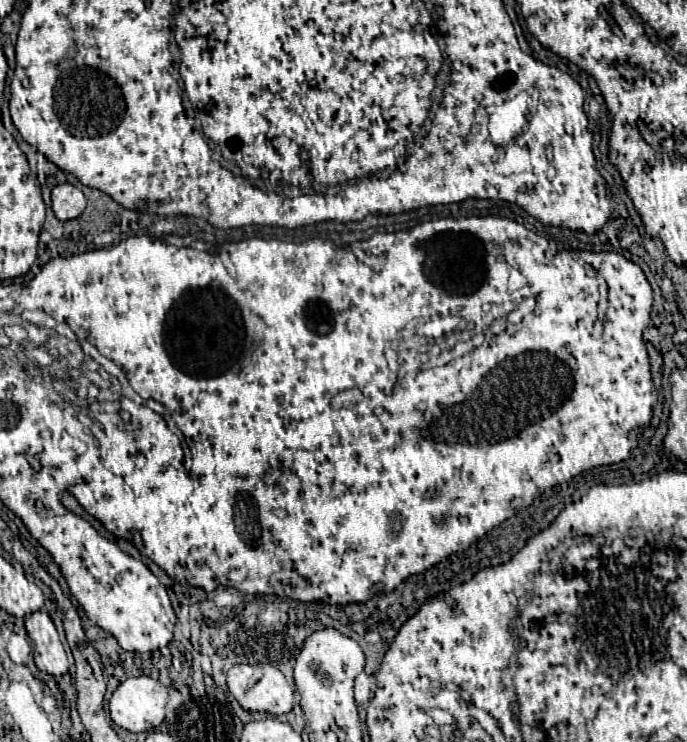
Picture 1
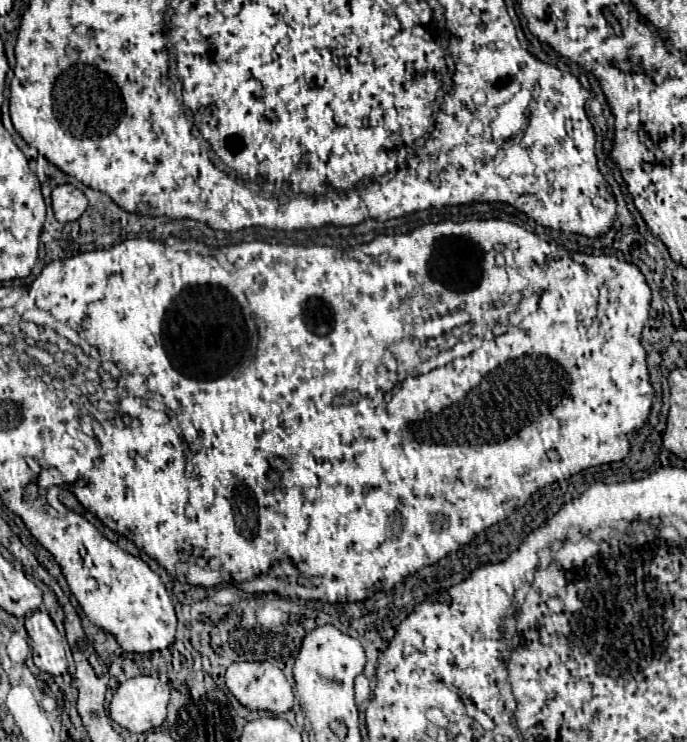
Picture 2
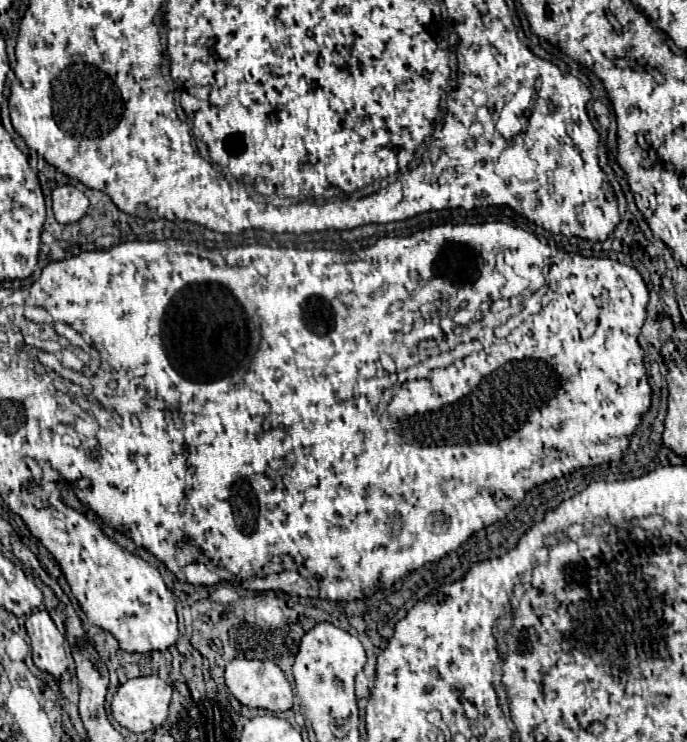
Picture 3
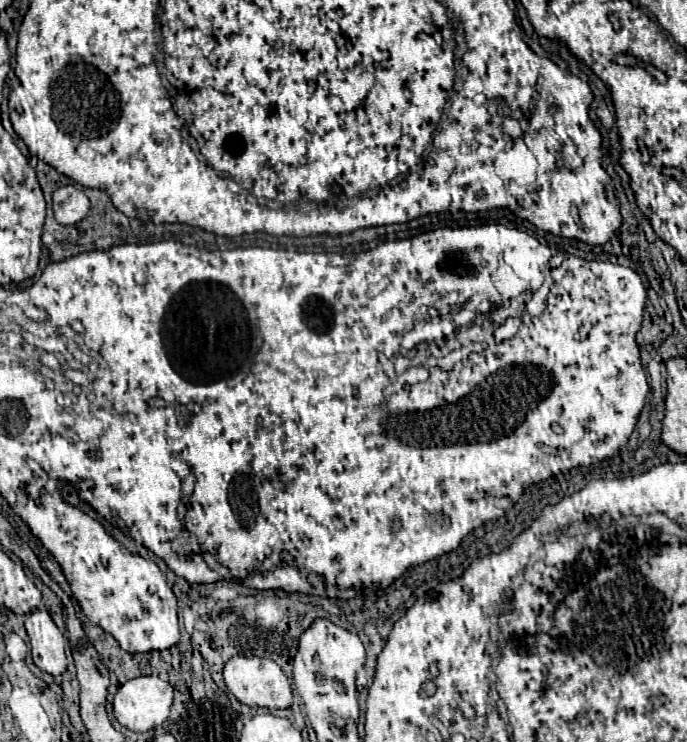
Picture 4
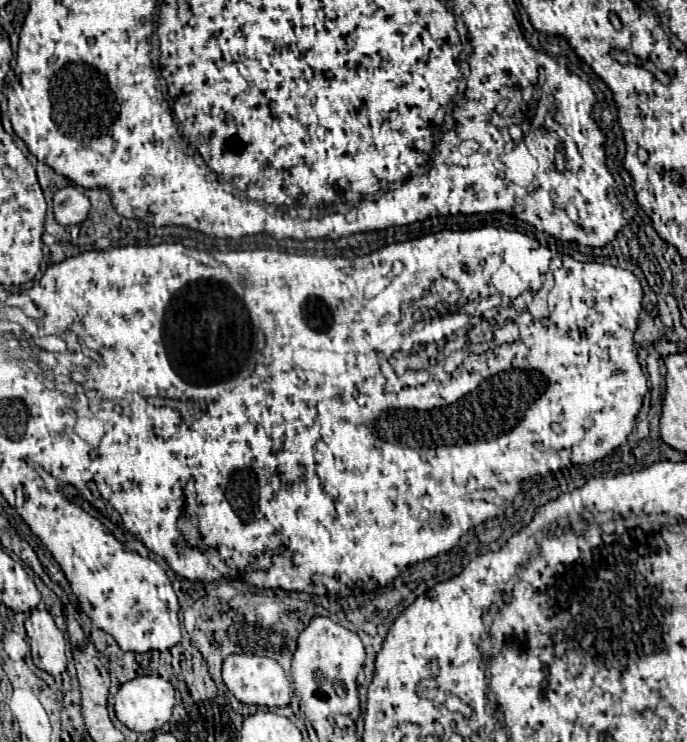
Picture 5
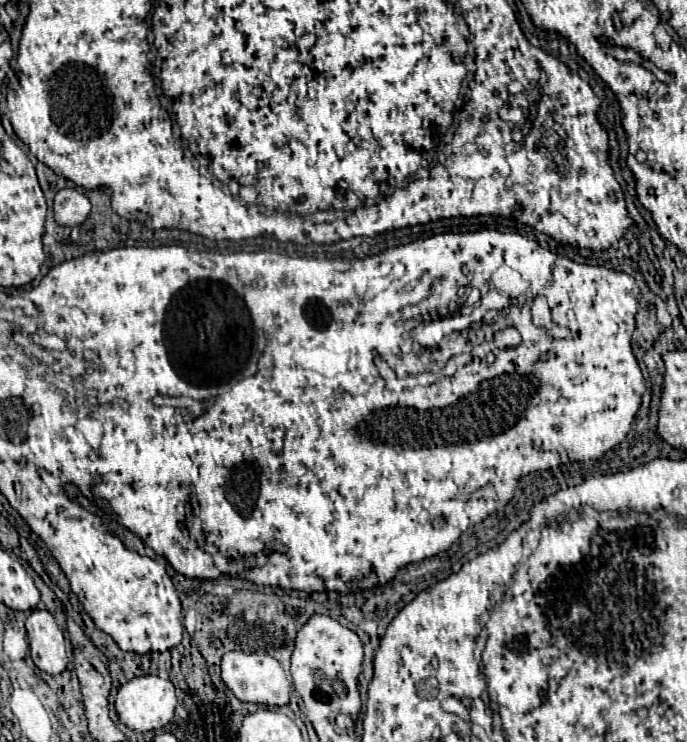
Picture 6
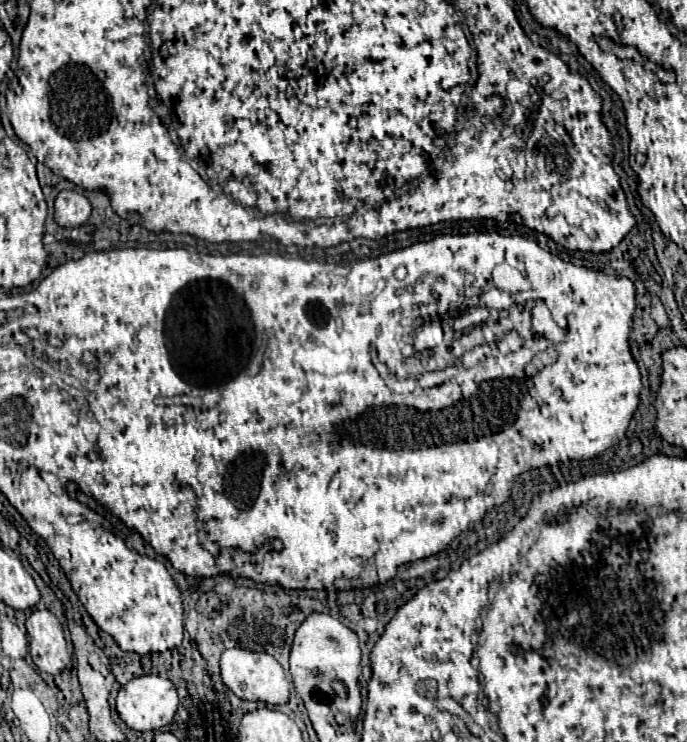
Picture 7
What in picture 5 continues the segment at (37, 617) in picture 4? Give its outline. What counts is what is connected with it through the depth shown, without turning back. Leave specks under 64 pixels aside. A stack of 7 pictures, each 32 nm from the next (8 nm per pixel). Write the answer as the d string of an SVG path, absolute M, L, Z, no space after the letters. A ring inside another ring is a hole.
M32 610L32 614L26 618L24 623L30 648L32 648L32 660L34 664L56 676L66 670L66 642L64 634L54 624L48 610Z

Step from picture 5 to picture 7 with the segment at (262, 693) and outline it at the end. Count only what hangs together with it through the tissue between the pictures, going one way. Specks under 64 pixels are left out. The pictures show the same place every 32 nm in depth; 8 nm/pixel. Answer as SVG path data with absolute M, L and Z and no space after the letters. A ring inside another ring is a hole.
M232 648L222 654L220 660L222 680L224 684L240 698L240 700L252 700L252 702L264 702L270 706L286 704L290 696L290 682L286 680L284 668L280 662L270 654L258 654L242 648Z

